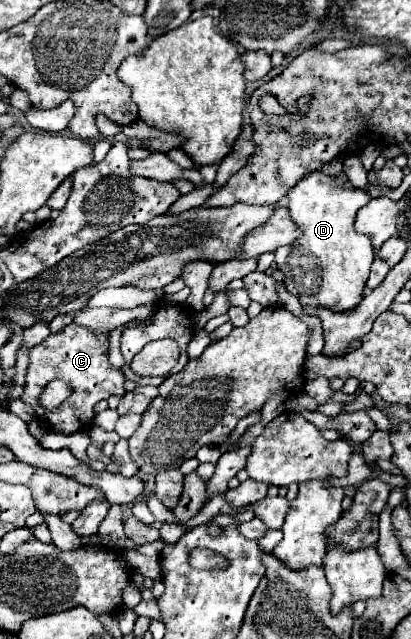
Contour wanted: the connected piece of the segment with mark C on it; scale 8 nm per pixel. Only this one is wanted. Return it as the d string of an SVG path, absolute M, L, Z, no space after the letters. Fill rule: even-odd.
M70 323L62 333L50 335L44 343L30 349L30 365L26 373L26 387L22 401L28 403L36 417L44 421L50 431L72 435L78 431L88 431L94 419L94 405L100 399L108 399L110 395L124 395L124 375L120 369L114 369L108 361L108 335L96 335L88 327ZM62 379L72 389L72 395L58 407L58 411L42 411L42 405L38 403L42 389L46 383Z

